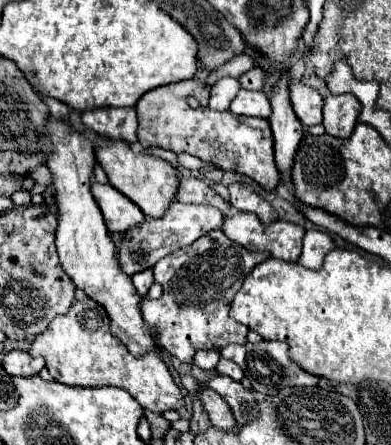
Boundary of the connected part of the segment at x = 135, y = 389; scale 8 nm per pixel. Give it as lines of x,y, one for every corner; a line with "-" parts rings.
92,299
74,301
66,315
56,315
48,329
34,337
28,353
32,357
42,355
46,359
46,369
64,385
112,385
126,389
144,409
154,413
164,413
168,409
180,409
184,397
174,385
168,367
154,353
146,351
140,357
134,357
128,347
112,335
110,319
104,307

